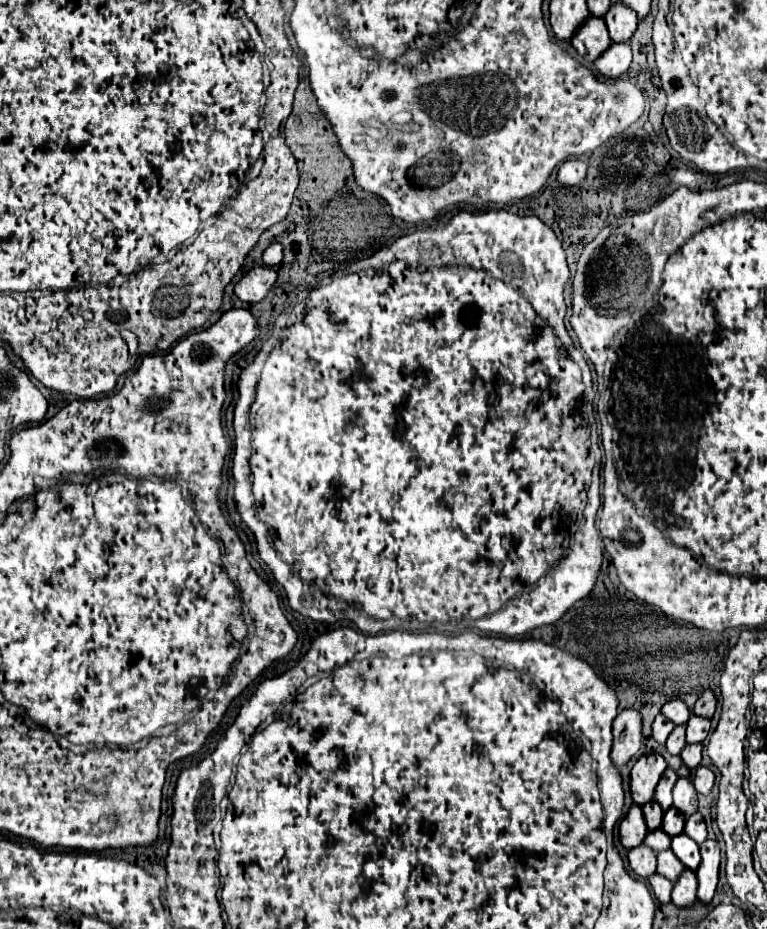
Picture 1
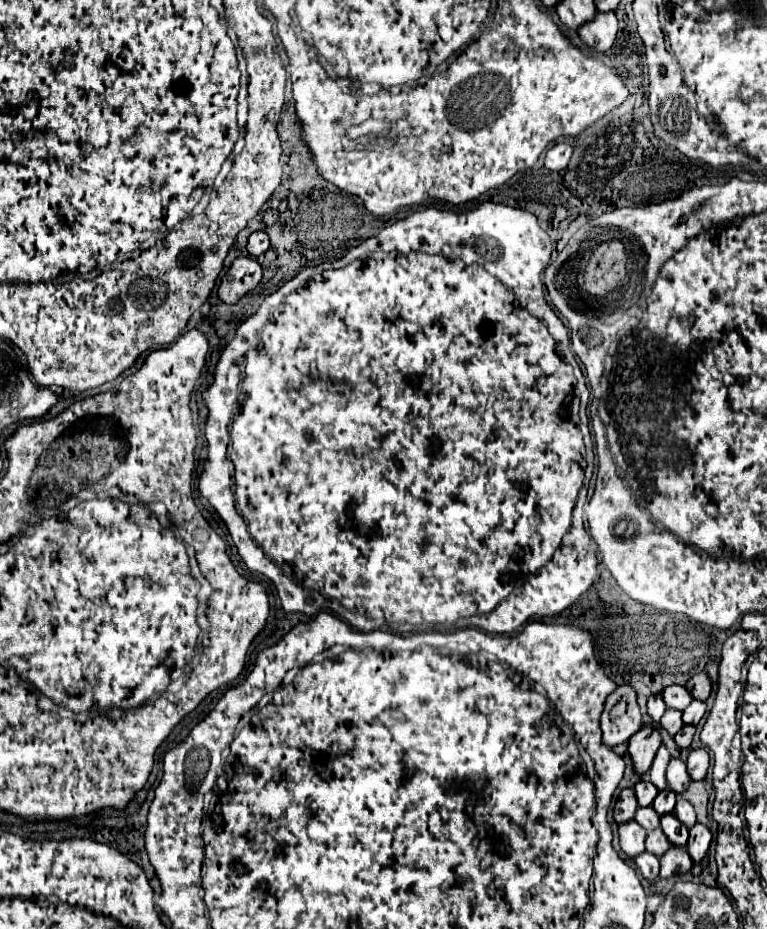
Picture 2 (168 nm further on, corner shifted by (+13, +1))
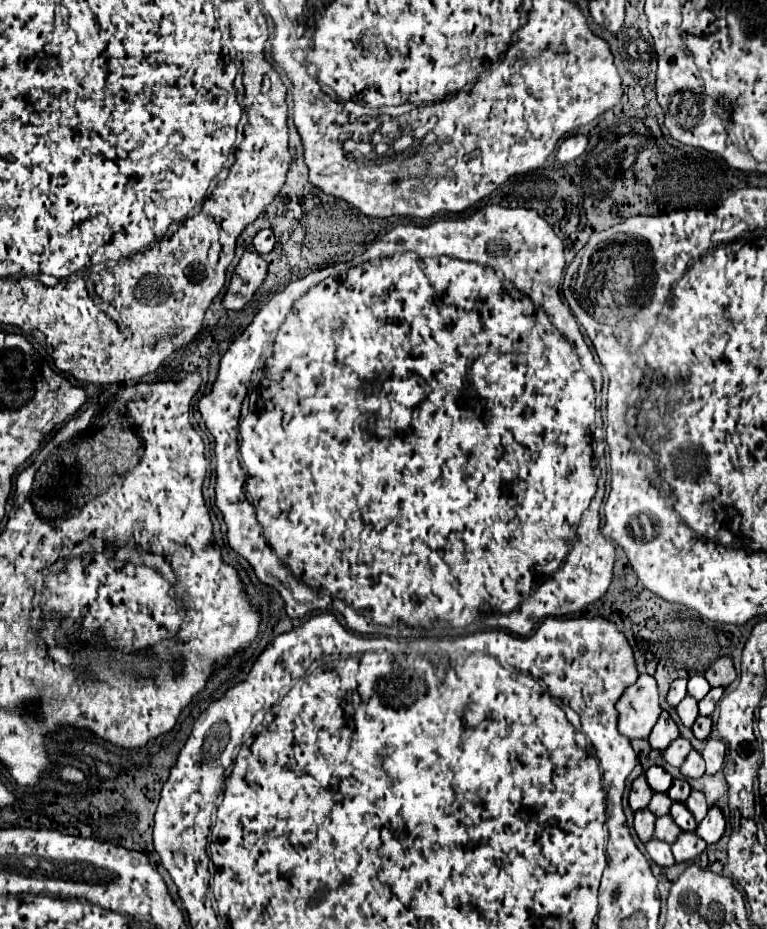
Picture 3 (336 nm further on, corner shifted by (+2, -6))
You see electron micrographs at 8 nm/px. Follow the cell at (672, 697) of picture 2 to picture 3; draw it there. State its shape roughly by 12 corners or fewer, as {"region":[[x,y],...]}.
{"region":[[702,674],[688,680],[688,696],[702,700],[710,684]]}

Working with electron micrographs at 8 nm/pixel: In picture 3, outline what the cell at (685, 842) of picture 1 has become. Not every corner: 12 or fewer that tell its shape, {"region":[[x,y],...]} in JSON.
{"region":[[674,802],[670,808],[674,822],[684,832],[696,828],[696,820],[686,804]]}

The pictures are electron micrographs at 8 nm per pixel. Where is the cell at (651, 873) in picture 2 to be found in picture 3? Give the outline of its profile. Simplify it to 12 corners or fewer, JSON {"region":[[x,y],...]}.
{"region":[[652,838],[646,842],[652,862],[672,866],[674,856],[668,842]]}

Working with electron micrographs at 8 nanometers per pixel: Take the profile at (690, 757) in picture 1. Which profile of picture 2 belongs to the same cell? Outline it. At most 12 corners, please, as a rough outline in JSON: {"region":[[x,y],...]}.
{"region":[[685,727],[673,737],[679,749],[689,749],[695,727]]}

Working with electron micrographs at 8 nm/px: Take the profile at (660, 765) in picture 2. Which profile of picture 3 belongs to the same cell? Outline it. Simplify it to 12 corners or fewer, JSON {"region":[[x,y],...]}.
{"region":[[678,736],[666,750],[670,766],[680,766],[692,750],[690,740]]}

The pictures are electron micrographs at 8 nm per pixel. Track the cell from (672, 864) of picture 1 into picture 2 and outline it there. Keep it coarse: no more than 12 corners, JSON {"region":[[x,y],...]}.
{"region":[[661,829],[647,835],[649,853],[663,857],[671,843]]}

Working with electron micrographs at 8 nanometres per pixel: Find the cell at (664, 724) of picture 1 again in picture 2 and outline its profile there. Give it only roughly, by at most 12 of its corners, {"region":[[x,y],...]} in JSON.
{"region":[[661,695],[647,701],[647,713],[653,725],[661,721],[665,709]]}

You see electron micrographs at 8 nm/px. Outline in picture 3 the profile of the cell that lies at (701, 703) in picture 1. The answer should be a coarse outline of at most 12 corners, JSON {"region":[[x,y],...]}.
{"region":[[730,656],[718,658],[706,672],[712,686],[728,686],[736,678]]}

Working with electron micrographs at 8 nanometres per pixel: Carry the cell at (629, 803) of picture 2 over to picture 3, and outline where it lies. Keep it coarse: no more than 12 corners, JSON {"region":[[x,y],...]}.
{"region":[[646,776],[632,782],[630,798],[632,810],[646,808],[652,788]]}

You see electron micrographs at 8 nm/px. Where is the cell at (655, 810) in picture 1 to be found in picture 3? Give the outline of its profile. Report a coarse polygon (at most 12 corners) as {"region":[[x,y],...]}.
{"region":[[660,766],[646,770],[648,784],[656,792],[672,786],[672,776]]}

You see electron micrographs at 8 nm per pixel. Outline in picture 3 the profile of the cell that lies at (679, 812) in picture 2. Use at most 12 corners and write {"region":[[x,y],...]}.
{"region":[[692,790],[686,806],[700,822],[708,812],[708,802],[700,790]]}

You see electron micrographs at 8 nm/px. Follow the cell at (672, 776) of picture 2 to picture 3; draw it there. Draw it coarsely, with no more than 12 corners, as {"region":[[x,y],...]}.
{"region":[[696,750],[680,766],[686,778],[704,774],[704,758]]}

